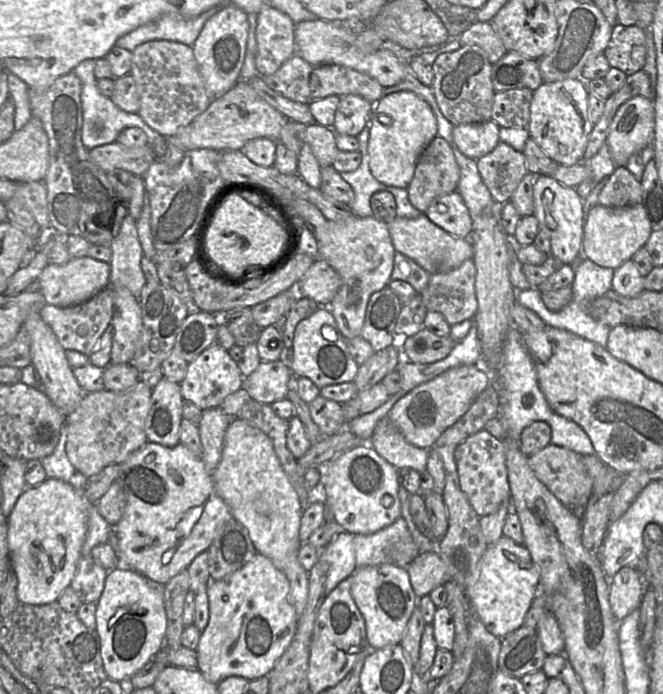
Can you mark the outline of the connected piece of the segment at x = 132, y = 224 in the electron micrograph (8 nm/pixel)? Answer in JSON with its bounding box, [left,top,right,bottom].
[110,214,147,298]

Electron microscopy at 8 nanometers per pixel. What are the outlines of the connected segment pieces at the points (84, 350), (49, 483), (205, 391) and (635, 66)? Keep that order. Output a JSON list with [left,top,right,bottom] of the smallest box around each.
[[40,286,113,357],[8,478,92,605],[180,345,244,410],[603,24,647,76]]

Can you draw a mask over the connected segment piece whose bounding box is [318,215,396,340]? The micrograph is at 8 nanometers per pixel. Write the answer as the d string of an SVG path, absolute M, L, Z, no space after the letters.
M350 215L337 221L329 221L329 245L319 245L319 257L339 274L341 285L330 304L340 333L345 340L361 335L370 296L391 281L396 250L387 224L375 217Z

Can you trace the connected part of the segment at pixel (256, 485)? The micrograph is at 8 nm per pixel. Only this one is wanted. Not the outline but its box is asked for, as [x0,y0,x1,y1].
[211,418,308,618]

